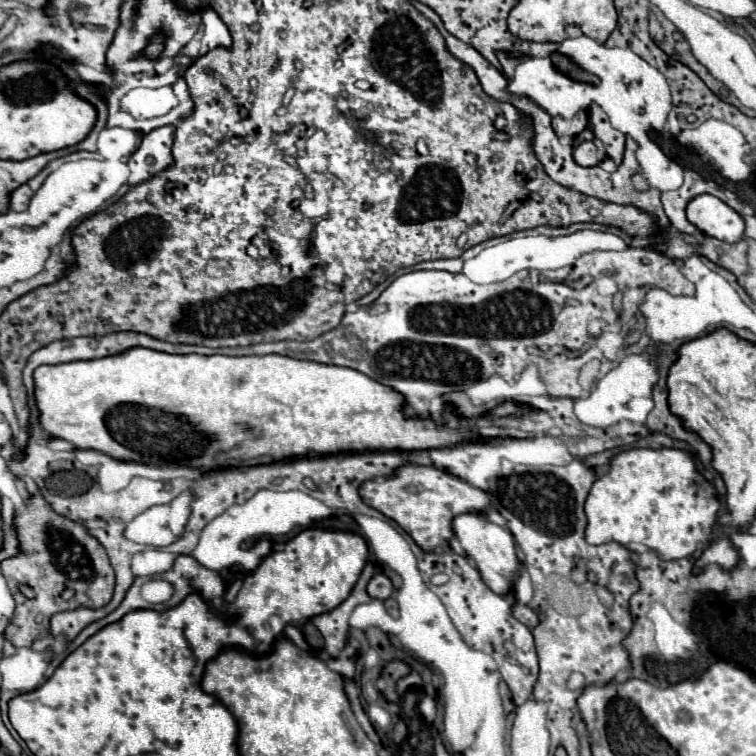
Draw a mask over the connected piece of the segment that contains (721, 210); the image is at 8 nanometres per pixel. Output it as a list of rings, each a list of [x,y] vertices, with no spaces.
[[[698,195],[686,209],[688,221],[702,233],[720,241],[740,241],[744,237],[742,217],[724,201],[712,195]]]

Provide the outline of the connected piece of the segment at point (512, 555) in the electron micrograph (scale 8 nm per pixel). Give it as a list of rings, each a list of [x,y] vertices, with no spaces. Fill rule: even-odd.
[[[476,513],[458,515],[454,519],[452,527],[454,527],[454,533],[456,533],[458,541],[462,543],[464,551],[476,563],[476,569],[480,571],[484,583],[498,595],[510,593],[514,589],[514,579],[516,579],[518,571],[520,571],[520,561],[516,557],[514,537],[508,531],[504,531],[502,527],[488,521],[484,515],[476,515]]]

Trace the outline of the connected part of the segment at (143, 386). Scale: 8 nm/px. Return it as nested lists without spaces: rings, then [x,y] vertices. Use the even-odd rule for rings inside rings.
[[[128,349],[114,357],[94,359],[94,361],[74,361],[66,365],[40,365],[34,371],[34,395],[40,409],[40,425],[52,435],[60,437],[64,441],[70,441],[78,449],[94,449],[124,461],[138,461],[138,463],[152,463],[152,465],[168,465],[168,467],[196,467],[196,469],[214,469],[220,463],[226,461],[242,461],[250,457],[262,457],[270,455],[274,459],[286,459],[292,455],[306,453],[310,449],[320,453],[334,453],[334,451],[368,451],[368,449],[430,449],[430,447],[442,447],[442,445],[454,445],[454,441],[464,439],[480,439],[476,433],[476,423],[468,421],[464,417],[456,419],[456,427],[446,427],[436,421],[418,421],[418,419],[406,419],[402,415],[402,395],[394,393],[392,389],[386,389],[384,385],[378,385],[376,381],[370,381],[364,373],[358,373],[354,369],[346,367],[334,367],[334,365],[322,365],[314,361],[298,361],[292,357],[282,355],[266,355],[266,357],[226,357],[226,355],[168,355],[152,349]]]

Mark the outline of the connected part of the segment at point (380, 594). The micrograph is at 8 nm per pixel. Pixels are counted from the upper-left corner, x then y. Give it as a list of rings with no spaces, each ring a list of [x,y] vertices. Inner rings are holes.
[[[378,573],[378,575],[374,575],[374,577],[370,579],[366,591],[368,591],[368,595],[370,595],[372,599],[380,599],[380,601],[384,601],[384,599],[388,599],[388,597],[392,595],[394,587],[392,587],[392,583],[390,583],[390,579],[388,579],[386,575]]]

